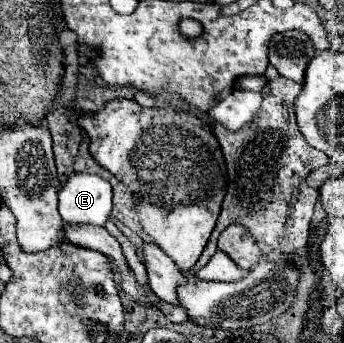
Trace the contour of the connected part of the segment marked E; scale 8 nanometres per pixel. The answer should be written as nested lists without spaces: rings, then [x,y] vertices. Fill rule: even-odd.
[[[72,173],[58,191],[58,211],[66,223],[104,225],[112,211],[112,187],[92,173]]]

